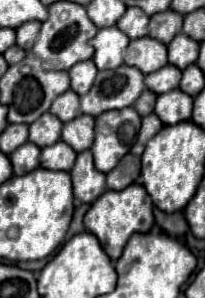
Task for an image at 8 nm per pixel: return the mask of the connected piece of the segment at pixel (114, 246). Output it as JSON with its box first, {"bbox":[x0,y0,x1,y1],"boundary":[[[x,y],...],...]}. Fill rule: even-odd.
{"bbox":[85,183,153,261],"boundary":[[[133,183],[123,191],[105,191],[97,201],[91,203],[87,215],[85,215],[85,227],[89,233],[93,233],[105,253],[111,261],[117,261],[123,253],[125,243],[133,233],[149,233],[153,227],[153,203],[151,197],[147,197],[147,191]]]}

